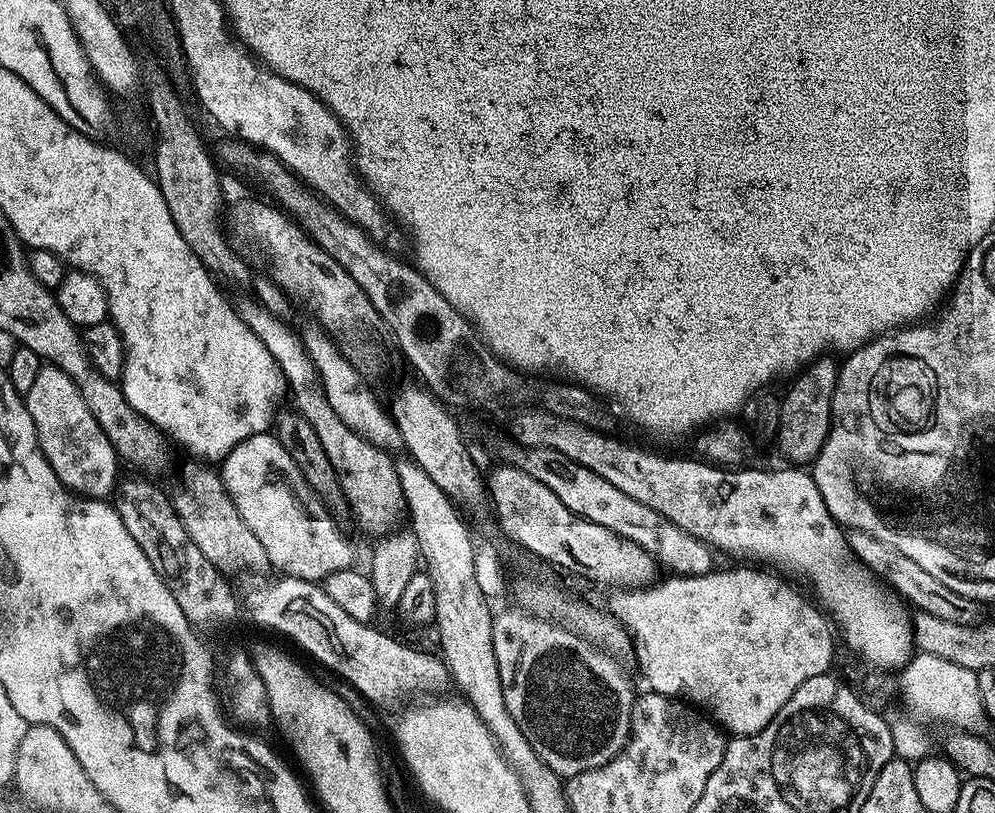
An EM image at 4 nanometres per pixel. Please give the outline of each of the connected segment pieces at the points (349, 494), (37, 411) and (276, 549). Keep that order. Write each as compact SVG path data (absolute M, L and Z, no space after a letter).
M244 300L238 304L238 311L242 322L246 322L246 326L250 326L254 334L258 334L262 346L266 346L270 354L274 354L274 362L278 362L282 370L287 391L296 399L295 410L310 422L326 450L327 457L330 458L340 486L340 496L348 499L357 522L366 531L372 532L371 534L383 533L391 525L388 523L395 518L396 511L399 508L401 511L404 498L393 457L384 449L366 442L366 438L354 434L354 430L350 430L350 426L346 426L342 418L338 418L334 406L330 406L326 390L322 386L322 378L312 361L309 349L304 348L303 342L296 337L295 330L286 321L279 320L270 309L263 308L252 300Z
M47 362L41 363L34 383L23 398L34 422L38 446L64 487L85 498L108 498L116 484L118 457L70 374Z
M271 431L259 432L238 442L238 446L234 446L234 450L230 450L230 454L224 457L218 471L238 514L242 514L242 522L246 522L246 526L250 526L250 531L254 533L254 538L262 542L264 559L277 568L277 573L299 580L323 582L335 572L353 567L351 542L336 529L336 524L328 513L328 504L323 499L314 499L314 493L304 483L298 466Z

